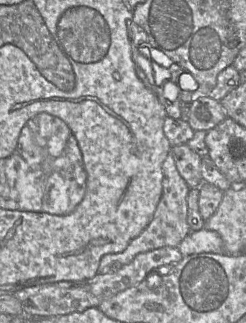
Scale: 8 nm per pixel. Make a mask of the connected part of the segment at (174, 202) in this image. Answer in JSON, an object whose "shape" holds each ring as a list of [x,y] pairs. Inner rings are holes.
{"shape":[[[169,153],[164,160],[162,164],[162,171],[162,195],[151,221],[138,236],[129,242],[124,251],[120,253],[109,253],[101,258],[98,266],[99,274],[110,274],[117,272],[124,265],[130,263],[139,253],[162,247],[179,247],[182,240],[191,232],[187,221],[187,197],[191,188],[179,174],[171,153]]]}

